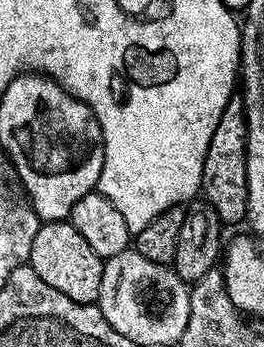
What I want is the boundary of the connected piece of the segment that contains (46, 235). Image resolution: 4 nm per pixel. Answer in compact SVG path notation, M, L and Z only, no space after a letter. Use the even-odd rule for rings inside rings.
M70 220L48 221L40 224L37 235L33 235L33 247L29 262L31 269L37 271L37 275L41 275L41 279L45 279L45 283L49 283L49 287L61 291L61 295L69 295L69 299L73 299L73 303L94 305L98 302L103 263L104 258L99 257L97 251L93 251L93 247L89 247L89 243L85 243L85 238L78 233L77 227L71 225Z

